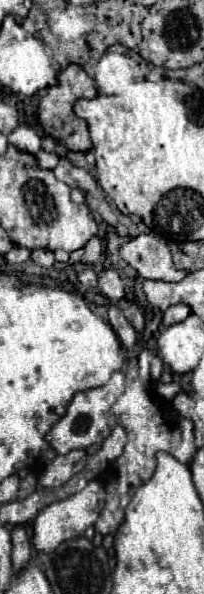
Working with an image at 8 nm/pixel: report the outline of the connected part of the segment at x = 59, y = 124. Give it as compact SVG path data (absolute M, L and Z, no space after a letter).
M70 64L68 68L60 70L58 72L58 84L50 86L46 90L46 94L42 96L40 106L38 106L38 122L44 130L44 134L62 142L68 152L88 152L88 150L92 150L92 142L90 142L90 136L88 136L88 126L84 124L84 120L80 120L74 114L74 104L76 104L78 98L94 98L96 94L98 94L98 90L96 90L94 80L88 78L88 74L80 66Z

